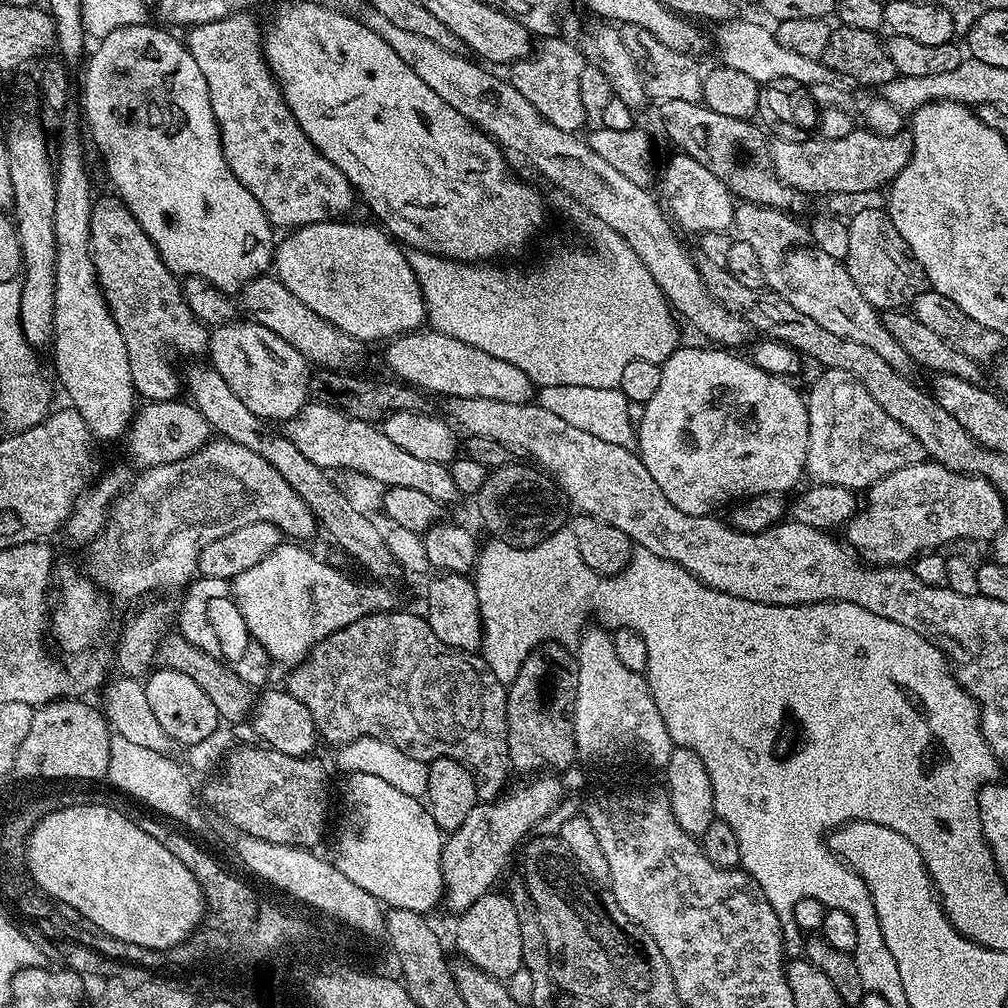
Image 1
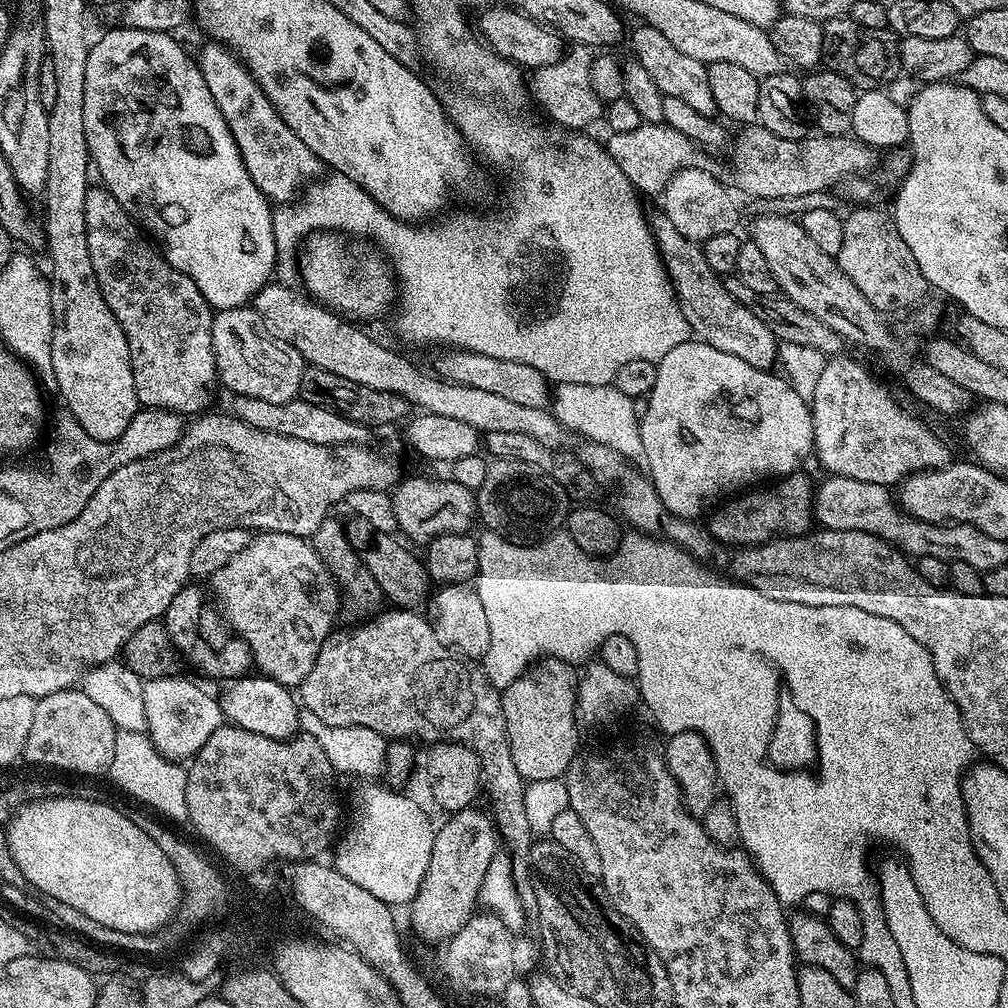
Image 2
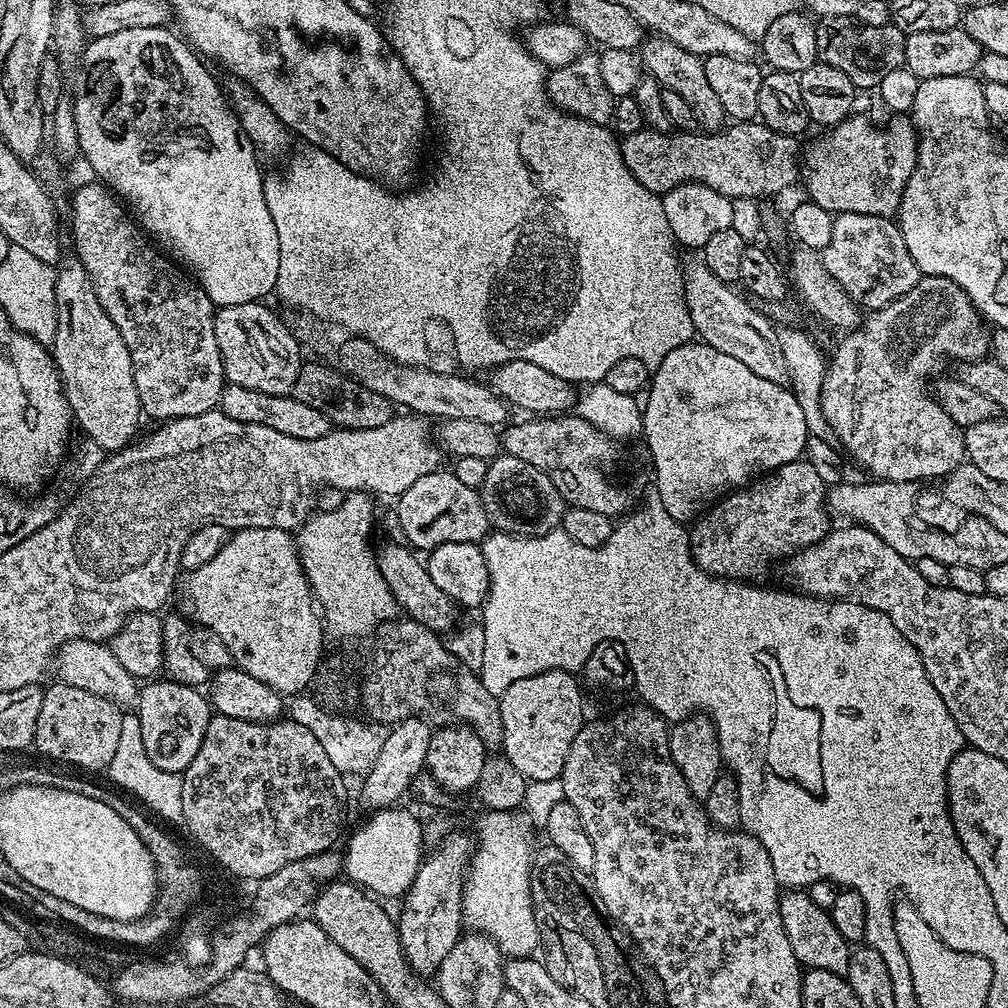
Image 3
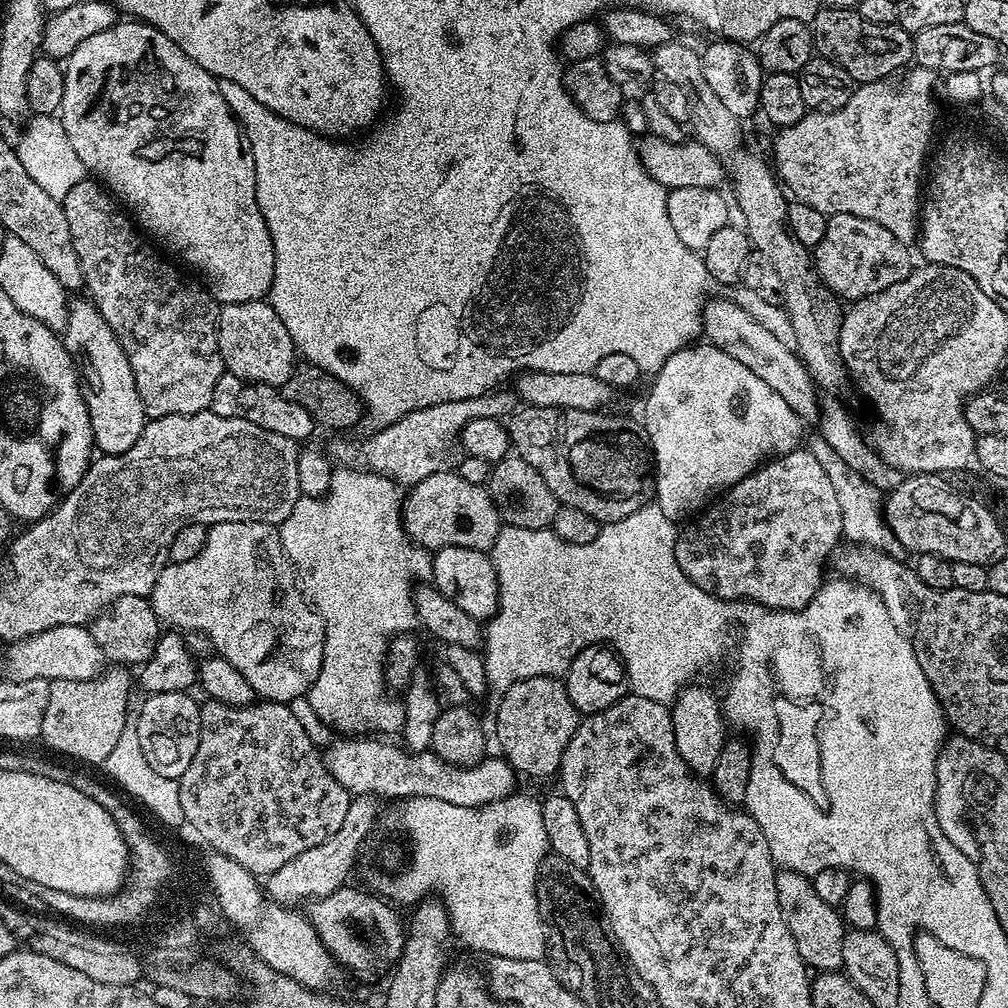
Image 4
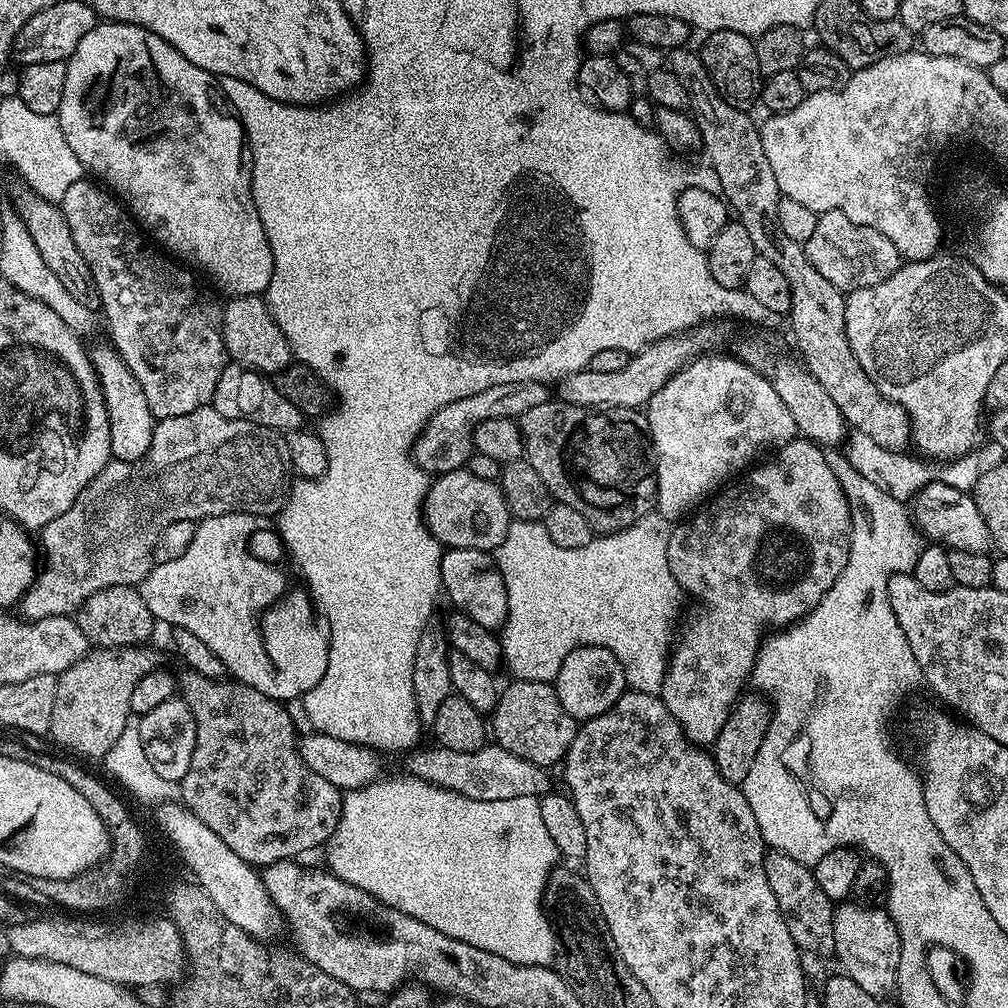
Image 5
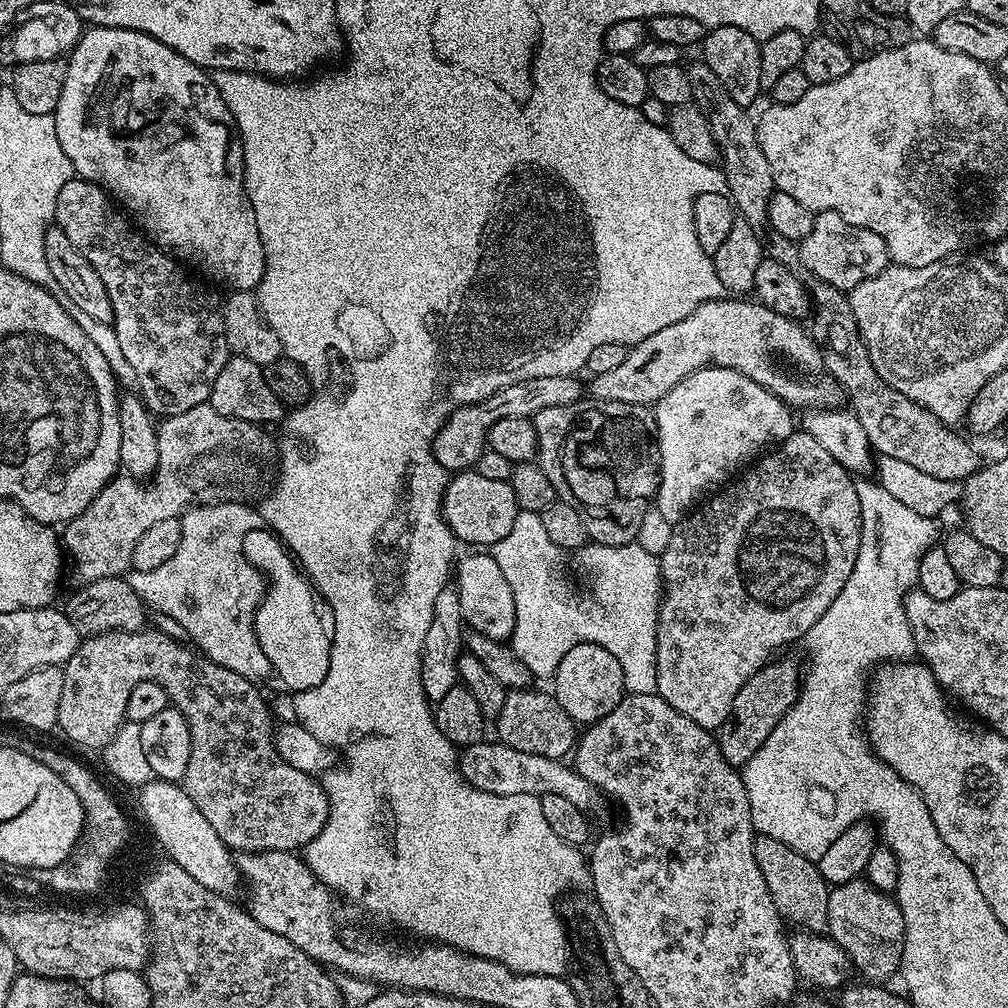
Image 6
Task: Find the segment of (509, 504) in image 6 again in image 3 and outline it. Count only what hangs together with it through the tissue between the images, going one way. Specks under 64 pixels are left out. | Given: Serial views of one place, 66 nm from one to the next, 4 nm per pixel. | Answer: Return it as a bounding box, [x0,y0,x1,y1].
[395,470,492,552]

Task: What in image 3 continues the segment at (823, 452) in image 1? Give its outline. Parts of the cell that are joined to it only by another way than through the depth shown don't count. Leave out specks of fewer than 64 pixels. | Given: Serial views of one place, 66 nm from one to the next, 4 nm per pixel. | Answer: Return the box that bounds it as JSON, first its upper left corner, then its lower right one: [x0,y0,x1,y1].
[822,275,990,484]

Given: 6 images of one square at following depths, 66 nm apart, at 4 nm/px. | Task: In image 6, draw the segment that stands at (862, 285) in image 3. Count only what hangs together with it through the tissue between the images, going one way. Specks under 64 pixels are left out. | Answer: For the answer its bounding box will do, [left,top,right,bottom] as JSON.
[799,212,889,290]

